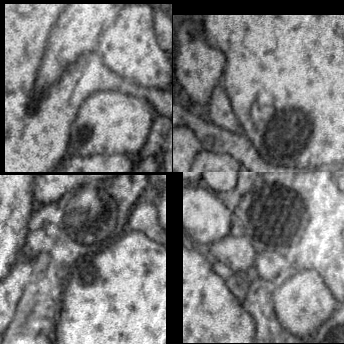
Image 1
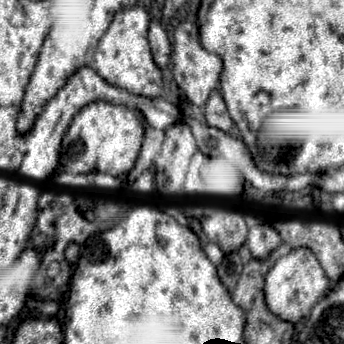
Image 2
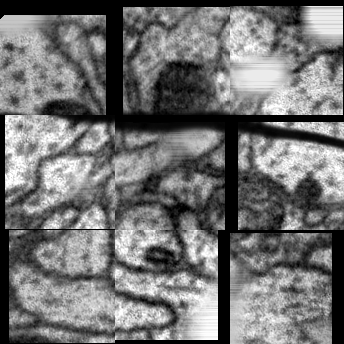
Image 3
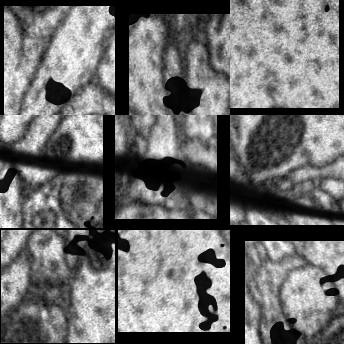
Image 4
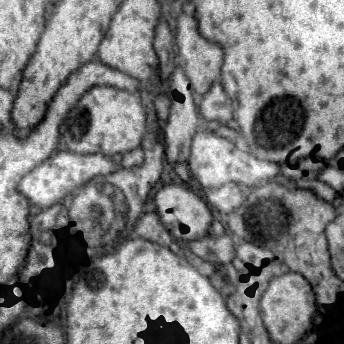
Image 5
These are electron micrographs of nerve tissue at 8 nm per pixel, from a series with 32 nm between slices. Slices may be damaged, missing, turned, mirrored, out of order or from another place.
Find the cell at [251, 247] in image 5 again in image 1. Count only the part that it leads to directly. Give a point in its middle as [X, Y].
[269, 264]

